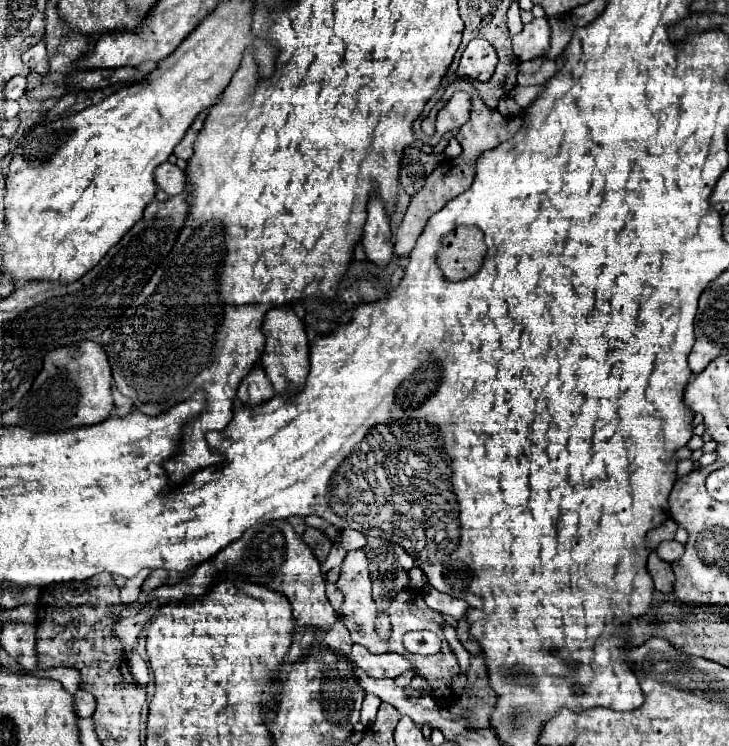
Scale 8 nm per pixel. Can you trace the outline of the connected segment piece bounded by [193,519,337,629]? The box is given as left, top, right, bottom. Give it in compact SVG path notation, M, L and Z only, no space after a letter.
M285 519L259 523L247 529L237 541L233 541L231 545L227 545L223 551L215 555L213 571L209 571L209 565L201 565L193 577L193 583L199 583L199 587L193 587L193 593L199 593L199 595L205 593L207 587L213 583L213 577L221 569L233 569L245 581L261 583L275 591L281 591L293 607L293 617L297 625L327 629L337 619L337 613L333 611L325 595L325 577L321 573L321 565L317 557L313 555L309 545L295 533L293 525Z

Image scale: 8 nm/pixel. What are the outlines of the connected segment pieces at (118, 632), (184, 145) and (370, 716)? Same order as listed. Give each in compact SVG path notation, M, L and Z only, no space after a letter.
M157 599L157 601L149 603L139 615L129 617L129 619L119 619L119 621L113 625L113 633L115 633L115 637L119 639L119 643L123 645L125 657L129 657L129 655L132 654L131 649L133 649L135 643L137 643L137 637L139 637L139 633L141 633L141 627L153 617L153 609L155 609L157 605L161 605L161 603L167 603L167 601Z
M201 111L199 115L197 115L197 119L193 121L193 125L189 127L189 131L185 133L185 137L181 139L181 143L175 147L175 155L179 157L179 159L191 159L191 155L193 155L193 143L195 143L195 139L197 139L197 133L199 133L199 129L203 127L203 121L205 121L205 117L207 117L207 111Z
M367 695L363 699L363 707L361 707L361 723L365 727L369 727L373 721L375 721L375 715L377 715L377 709L379 709L381 701L377 695Z

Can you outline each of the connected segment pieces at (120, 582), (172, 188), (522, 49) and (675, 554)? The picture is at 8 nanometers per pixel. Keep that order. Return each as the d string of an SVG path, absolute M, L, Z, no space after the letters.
M143 569L143 571L139 571L133 579L123 579L123 577L117 577L117 575L113 577L115 585L117 585L119 591L121 591L121 603L123 603L123 605L137 603L139 595L141 595L141 585L143 585L143 581L147 579L149 573L151 573L149 569Z
M163 163L155 169L155 181L159 185L159 189L163 189L167 195L177 195L185 189L187 185L187 177L185 177L185 171L179 169L177 165L173 163Z
M547 17L525 23L521 33L511 35L515 57L521 61L543 57L549 51L549 35L551 35L551 31L549 31Z
M661 541L659 543L659 557L667 563L677 561L683 555L683 545L677 541Z

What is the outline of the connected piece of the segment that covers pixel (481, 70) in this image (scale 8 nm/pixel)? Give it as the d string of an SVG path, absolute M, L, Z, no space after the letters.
M479 37L473 39L463 51L461 63L457 67L457 77L485 83L491 79L495 65L497 65L495 49L491 49L491 43L487 43L487 39Z

